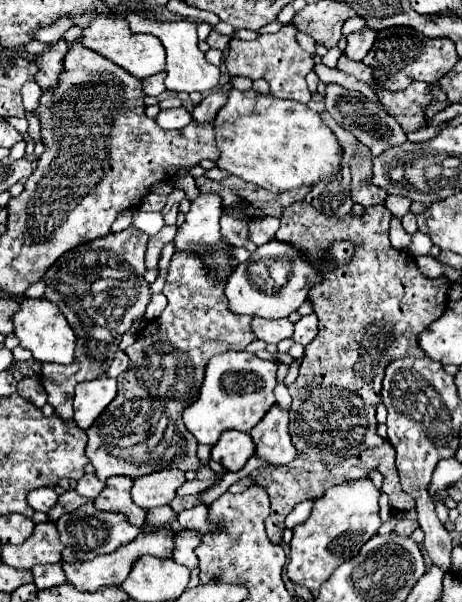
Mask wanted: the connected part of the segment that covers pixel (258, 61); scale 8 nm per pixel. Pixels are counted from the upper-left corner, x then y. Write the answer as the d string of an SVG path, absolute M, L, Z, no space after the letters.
M284 25L278 33L260 35L254 41L232 39L228 45L228 55L224 65L230 75L242 75L248 79L266 79L270 85L270 93L280 99L292 99L300 103L308 103L312 93L306 87L306 73L314 67L314 59L298 45L296 29L292 25Z

